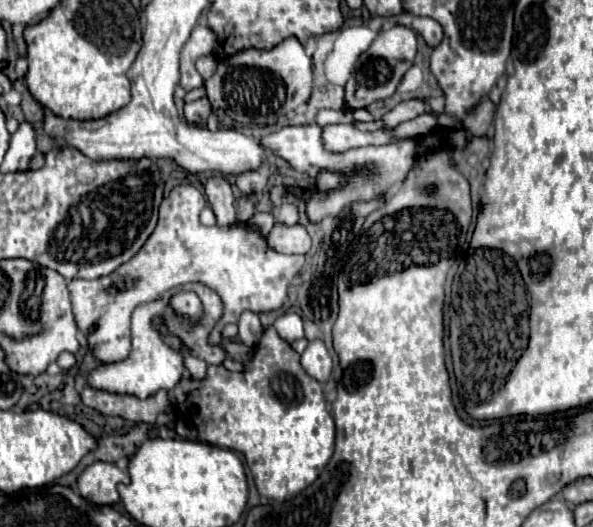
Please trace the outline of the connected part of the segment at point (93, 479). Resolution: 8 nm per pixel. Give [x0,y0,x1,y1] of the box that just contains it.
[78,462,128,506]

